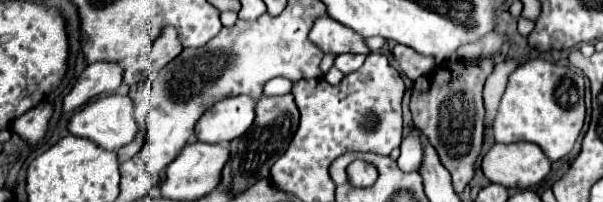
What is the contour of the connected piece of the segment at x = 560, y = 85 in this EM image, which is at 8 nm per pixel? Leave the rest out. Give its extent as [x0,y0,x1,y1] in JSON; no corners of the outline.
[493,58,585,160]

